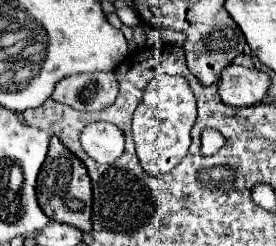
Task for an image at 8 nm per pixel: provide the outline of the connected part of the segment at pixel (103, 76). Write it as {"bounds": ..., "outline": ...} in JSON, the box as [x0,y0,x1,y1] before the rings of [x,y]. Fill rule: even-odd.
{"bounds":[53,72,119,112],"outline":[[[87,72],[67,76],[53,90],[53,100],[83,112],[99,112],[109,108],[119,94],[115,72]]]}

